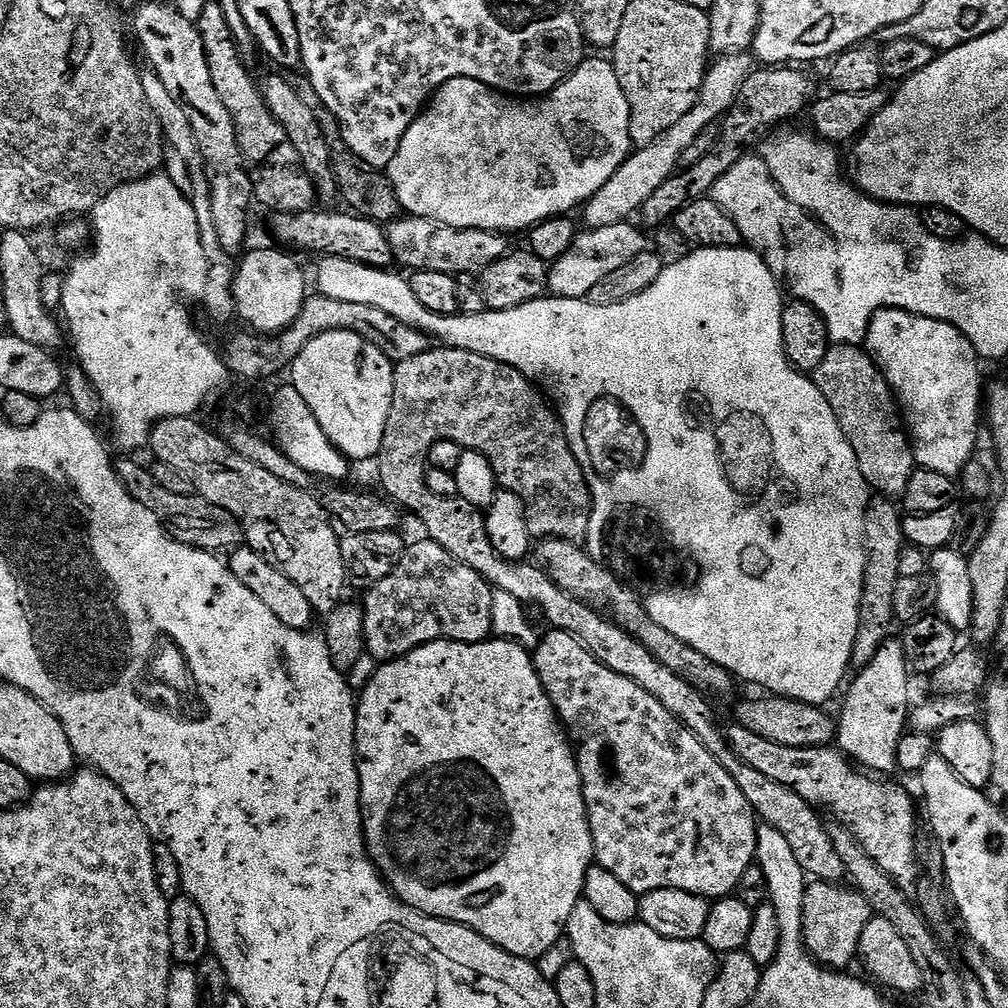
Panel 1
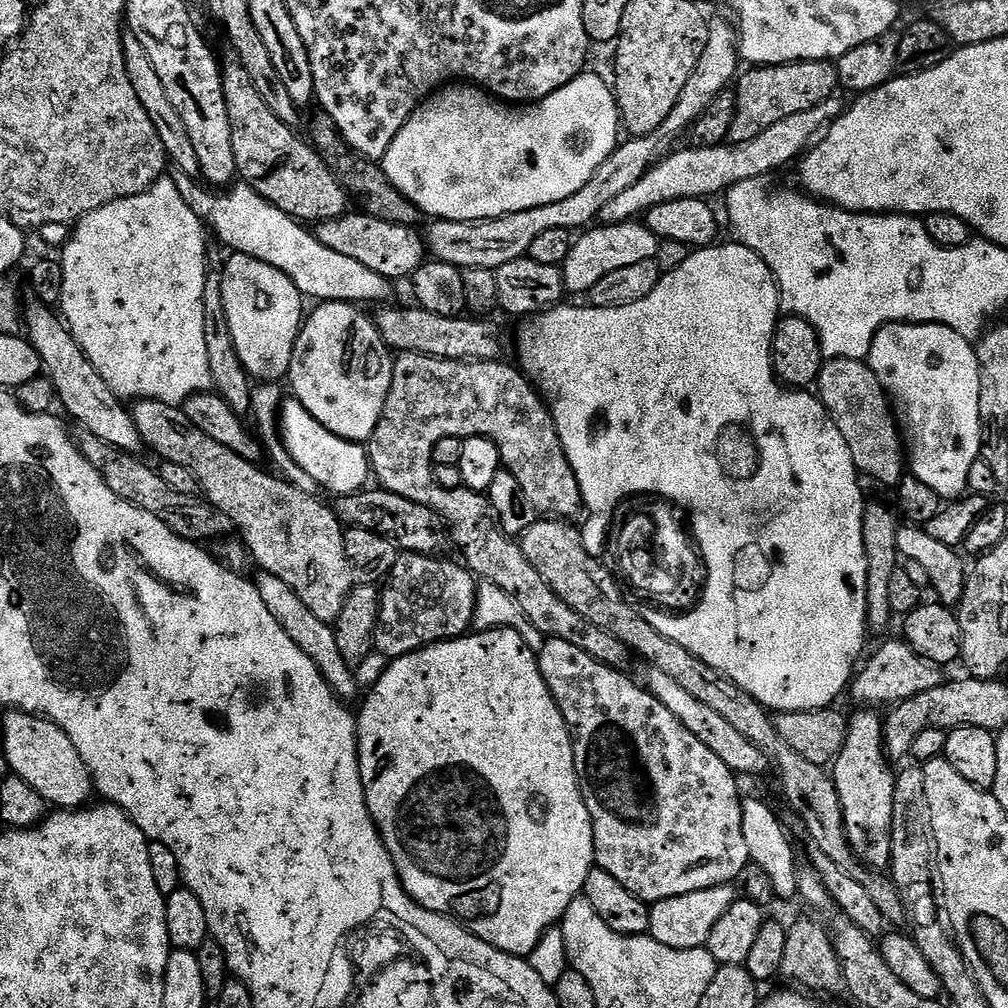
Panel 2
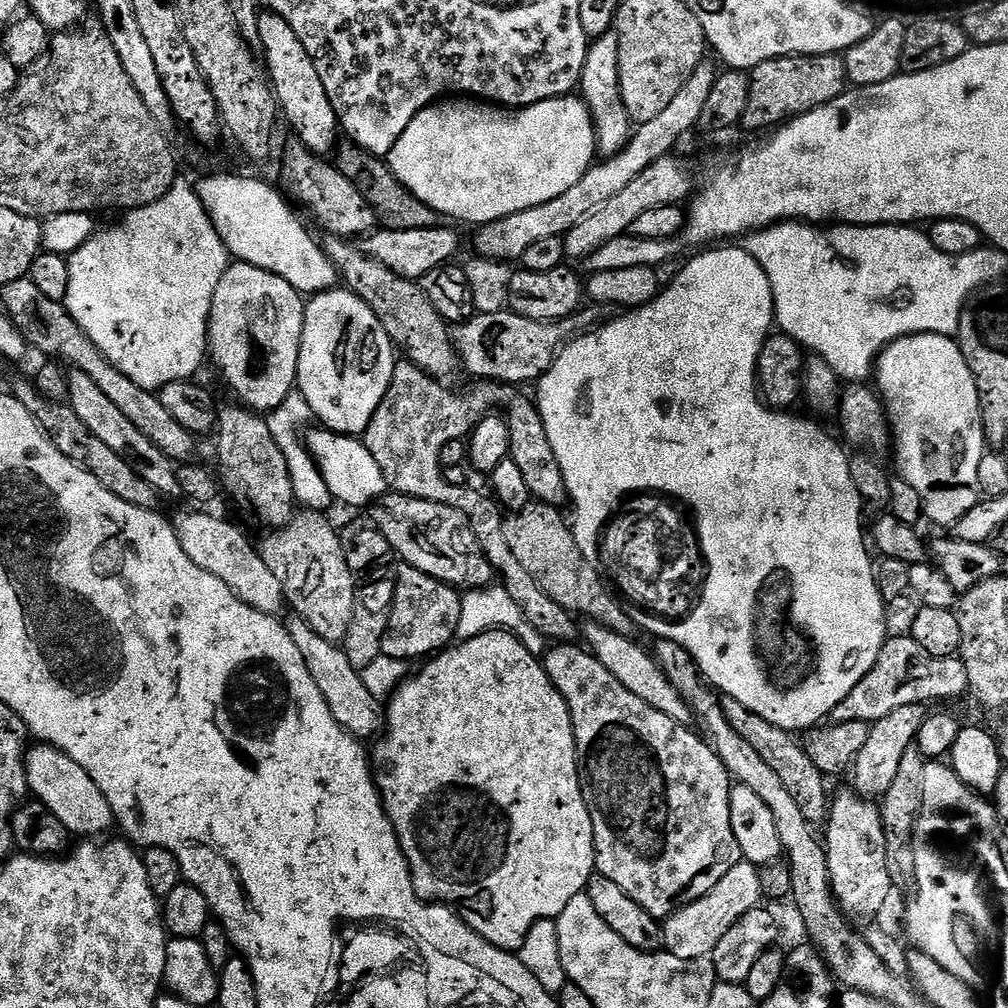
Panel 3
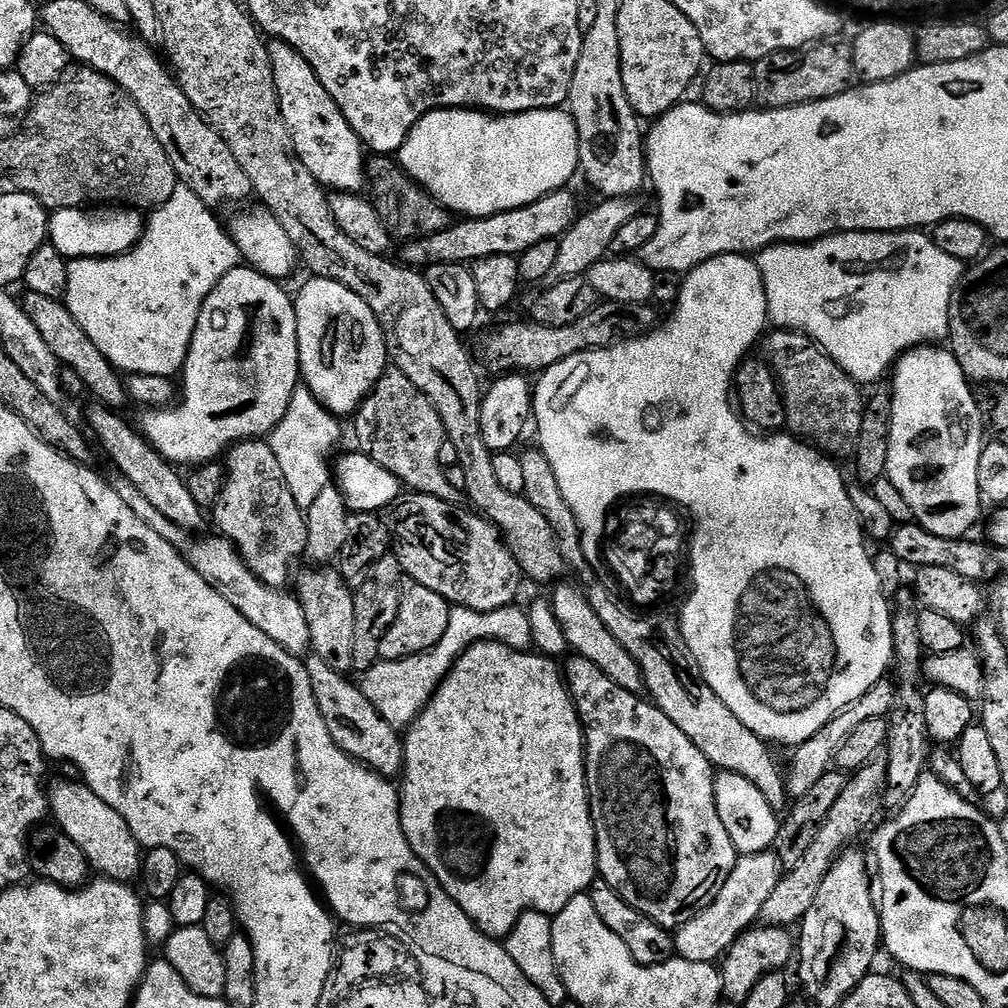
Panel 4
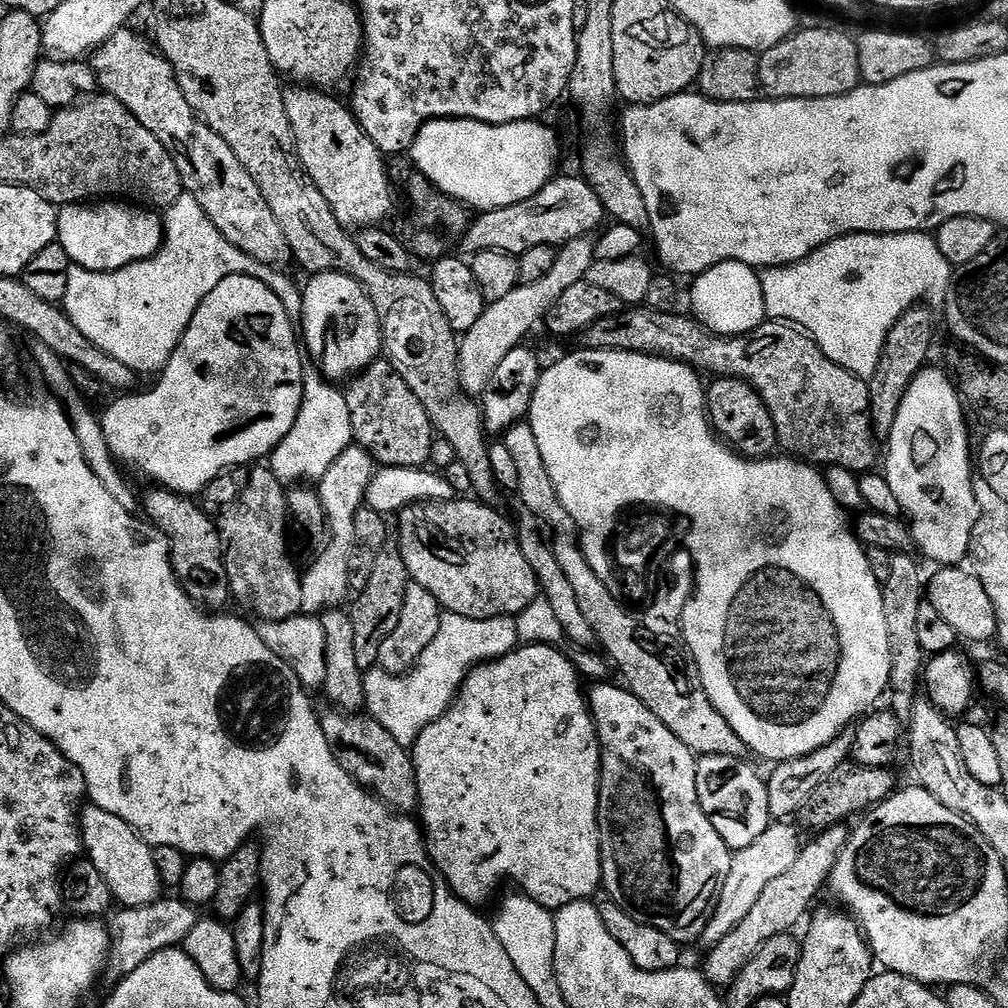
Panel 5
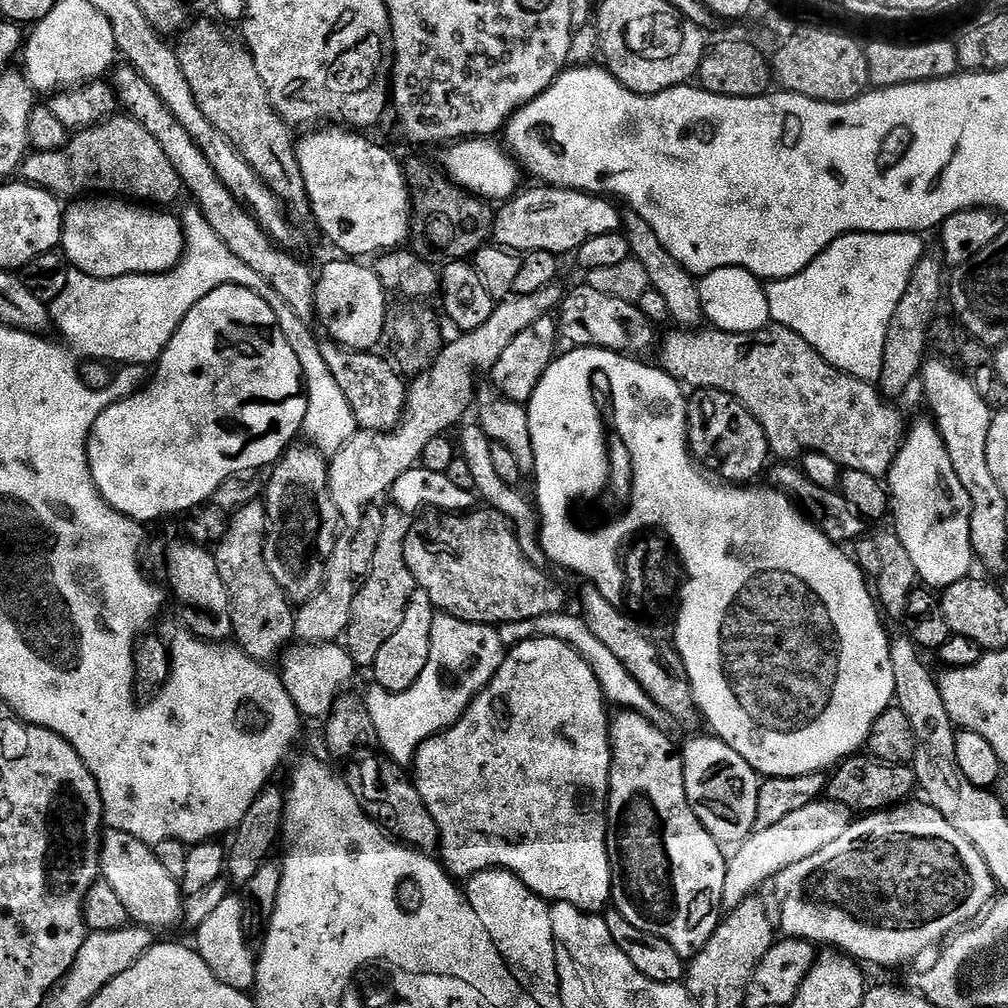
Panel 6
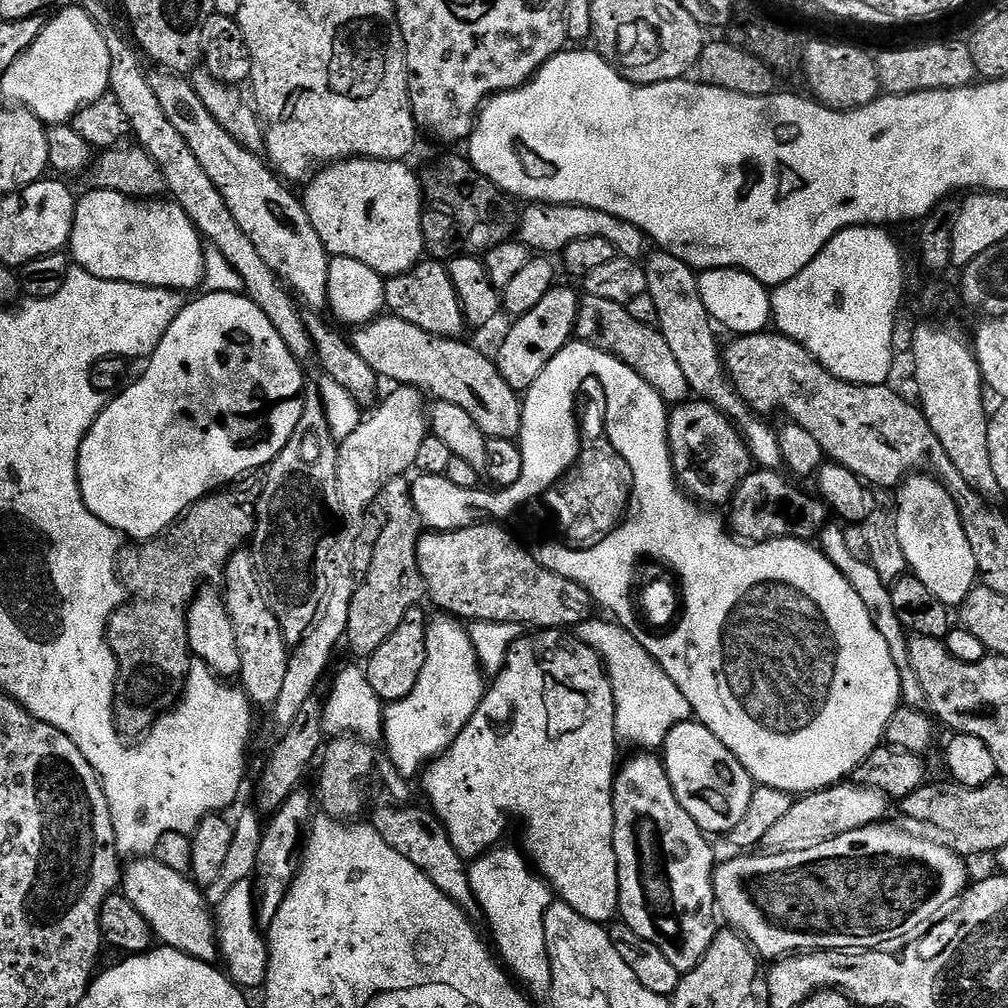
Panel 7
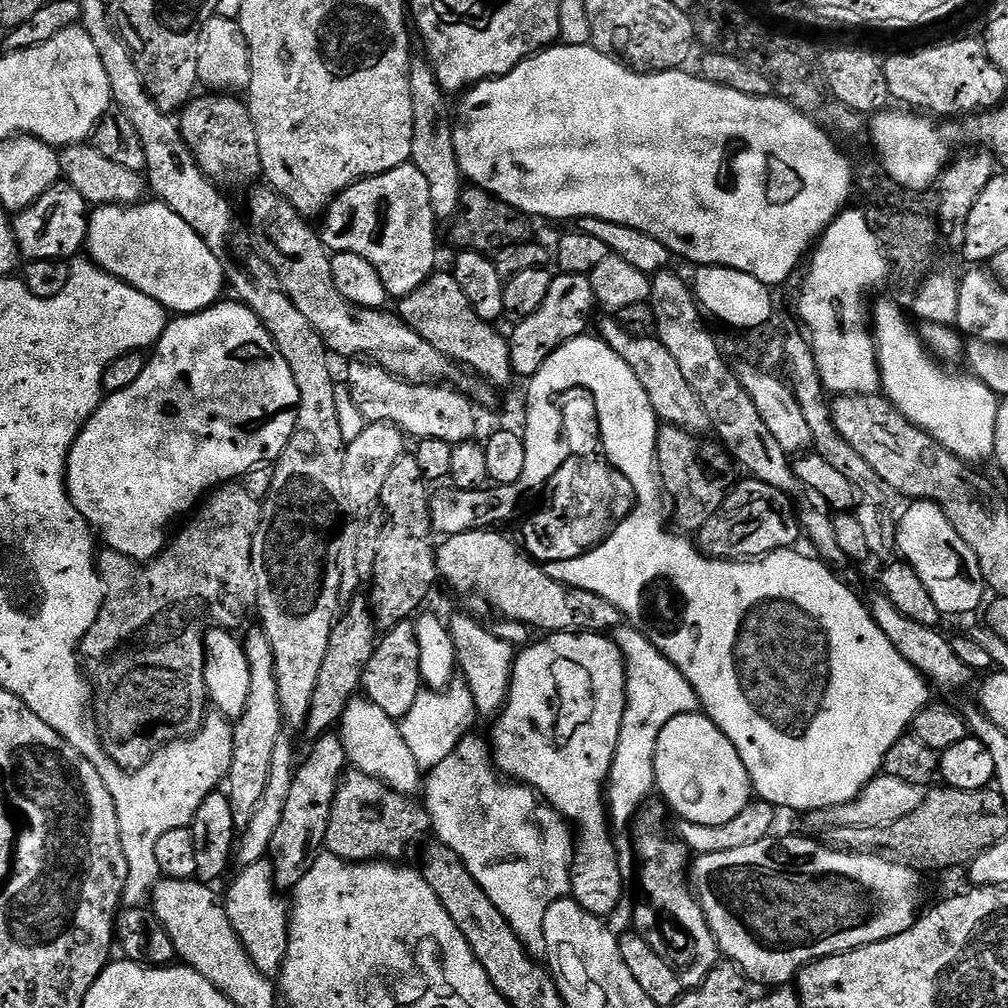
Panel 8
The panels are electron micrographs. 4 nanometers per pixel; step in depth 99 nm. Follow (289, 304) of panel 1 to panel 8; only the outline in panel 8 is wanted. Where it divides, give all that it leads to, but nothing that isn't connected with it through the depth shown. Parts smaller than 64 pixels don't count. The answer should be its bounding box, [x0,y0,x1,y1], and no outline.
[66,302,300,562]

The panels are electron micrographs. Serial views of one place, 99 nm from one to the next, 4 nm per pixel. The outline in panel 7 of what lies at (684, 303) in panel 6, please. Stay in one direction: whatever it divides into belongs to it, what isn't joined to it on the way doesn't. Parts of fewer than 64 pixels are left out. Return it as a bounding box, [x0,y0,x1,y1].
[643,250,784,470]

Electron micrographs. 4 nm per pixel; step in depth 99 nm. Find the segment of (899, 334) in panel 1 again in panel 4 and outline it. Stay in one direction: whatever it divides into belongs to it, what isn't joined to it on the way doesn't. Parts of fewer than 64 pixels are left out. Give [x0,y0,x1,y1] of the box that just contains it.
[886,346,986,540]

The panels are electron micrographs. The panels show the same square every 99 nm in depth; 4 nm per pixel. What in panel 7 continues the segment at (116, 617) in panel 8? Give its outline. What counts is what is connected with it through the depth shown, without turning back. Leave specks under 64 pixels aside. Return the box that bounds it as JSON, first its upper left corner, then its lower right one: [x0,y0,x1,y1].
[107,494,254,738]

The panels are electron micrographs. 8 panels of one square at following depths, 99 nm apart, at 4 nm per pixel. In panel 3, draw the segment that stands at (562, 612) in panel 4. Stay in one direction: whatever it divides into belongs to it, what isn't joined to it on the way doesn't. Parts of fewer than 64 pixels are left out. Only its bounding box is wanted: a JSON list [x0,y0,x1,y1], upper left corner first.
[582,620,693,725]

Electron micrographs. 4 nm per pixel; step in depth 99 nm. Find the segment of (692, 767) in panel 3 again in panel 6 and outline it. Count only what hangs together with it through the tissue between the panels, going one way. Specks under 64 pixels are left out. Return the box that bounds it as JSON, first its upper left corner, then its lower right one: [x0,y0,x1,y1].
[608,710,729,962]

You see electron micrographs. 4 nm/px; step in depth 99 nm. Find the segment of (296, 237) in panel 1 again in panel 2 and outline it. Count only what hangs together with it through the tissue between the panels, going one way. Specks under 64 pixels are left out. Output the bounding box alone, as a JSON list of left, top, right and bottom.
[314,210,426,282]

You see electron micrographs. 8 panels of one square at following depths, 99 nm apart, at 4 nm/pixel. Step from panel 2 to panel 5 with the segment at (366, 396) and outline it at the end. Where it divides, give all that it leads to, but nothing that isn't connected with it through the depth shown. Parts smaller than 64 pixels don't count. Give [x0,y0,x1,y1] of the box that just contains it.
[302,272,381,382]

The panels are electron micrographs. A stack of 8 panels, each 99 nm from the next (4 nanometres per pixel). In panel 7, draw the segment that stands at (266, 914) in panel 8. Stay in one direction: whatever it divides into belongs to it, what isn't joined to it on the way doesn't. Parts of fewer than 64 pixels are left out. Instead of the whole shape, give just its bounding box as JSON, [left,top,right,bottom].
[215,880,268,989]

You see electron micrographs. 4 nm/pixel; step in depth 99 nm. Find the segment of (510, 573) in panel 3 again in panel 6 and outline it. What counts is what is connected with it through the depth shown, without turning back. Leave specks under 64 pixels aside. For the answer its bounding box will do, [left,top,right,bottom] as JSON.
[320,339,408,432]

